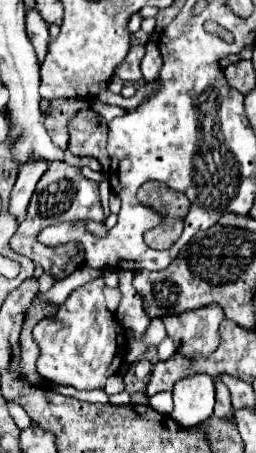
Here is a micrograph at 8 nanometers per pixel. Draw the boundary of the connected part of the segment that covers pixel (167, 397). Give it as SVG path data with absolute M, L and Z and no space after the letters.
M159 392L157 396L149 398L149 406L153 406L157 412L161 414L171 414L173 412L173 400L171 400L171 392Z

